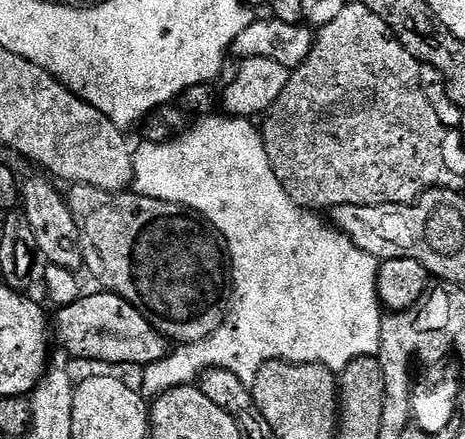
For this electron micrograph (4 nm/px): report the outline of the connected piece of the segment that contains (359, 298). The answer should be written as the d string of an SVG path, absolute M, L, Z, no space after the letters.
M214 113L198 118L188 130L165 143L140 144L133 151L134 194L178 203L200 215L221 236L231 260L231 306L223 325L211 337L178 344L159 361L149 363L140 374L139 390L144 398L154 399L172 388L190 386L210 367L227 369L252 386L262 365L273 359L318 363L340 373L351 361L380 352L383 308L377 299L379 260L359 249L336 227L327 223L325 227L317 216L320 214L291 201L275 177L258 124L252 118Z

